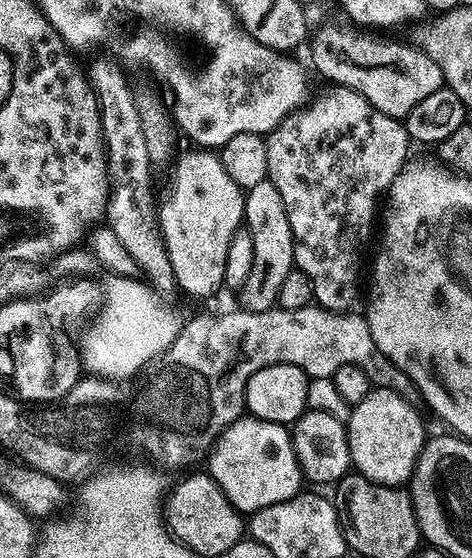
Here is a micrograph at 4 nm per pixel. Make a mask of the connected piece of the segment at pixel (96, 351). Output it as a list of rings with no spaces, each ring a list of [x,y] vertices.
[[[113,277],[109,280],[111,281],[106,285],[105,291],[103,287],[103,302],[96,312],[97,320],[94,321],[93,328],[85,337],[85,344],[82,345],[81,352],[79,351],[79,358],[84,370],[94,376],[128,377],[136,374],[149,358],[163,354],[173,344],[175,337],[181,331],[182,320],[177,319],[175,312],[168,311],[161,304],[160,297],[156,295],[158,292],[152,286],[144,287],[141,284],[144,282],[140,278]]]

